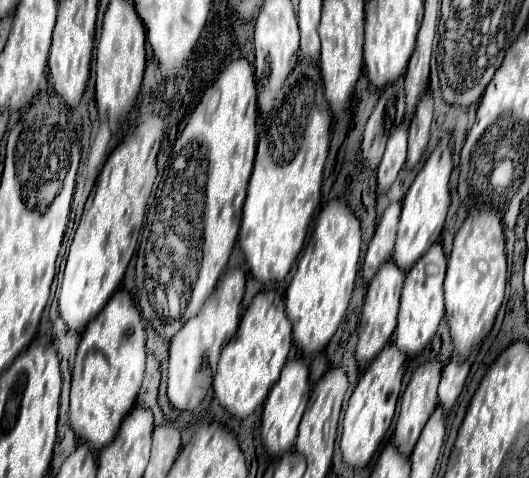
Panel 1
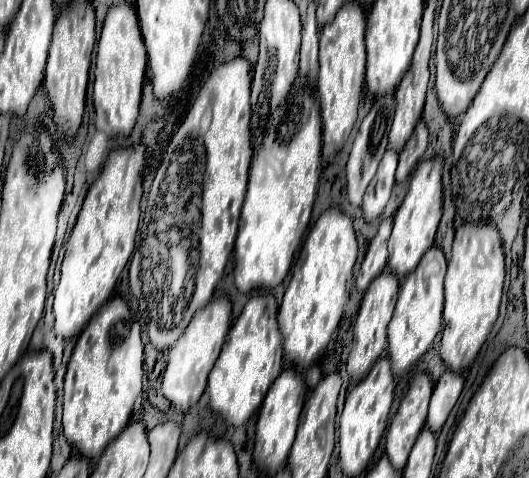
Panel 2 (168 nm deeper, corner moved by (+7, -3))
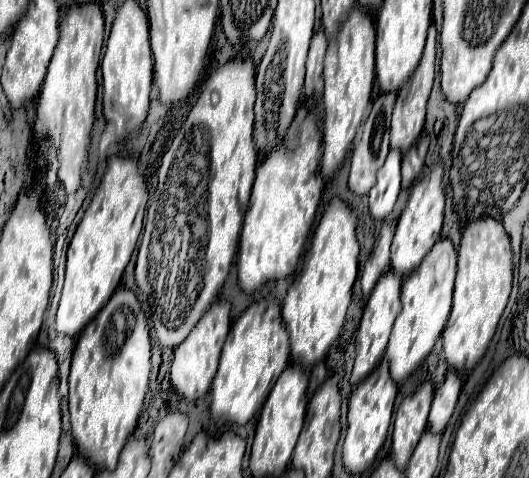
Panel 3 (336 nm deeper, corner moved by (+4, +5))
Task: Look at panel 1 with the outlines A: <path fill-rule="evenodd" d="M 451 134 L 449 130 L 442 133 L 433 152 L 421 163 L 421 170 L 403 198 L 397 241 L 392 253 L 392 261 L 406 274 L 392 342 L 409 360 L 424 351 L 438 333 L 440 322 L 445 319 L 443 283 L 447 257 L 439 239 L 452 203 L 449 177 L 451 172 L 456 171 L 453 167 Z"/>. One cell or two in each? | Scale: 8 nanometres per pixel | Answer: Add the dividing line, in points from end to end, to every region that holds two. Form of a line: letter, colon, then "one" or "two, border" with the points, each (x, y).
A: two, border (438, 241), (435, 241), (428, 248), (406, 274)

